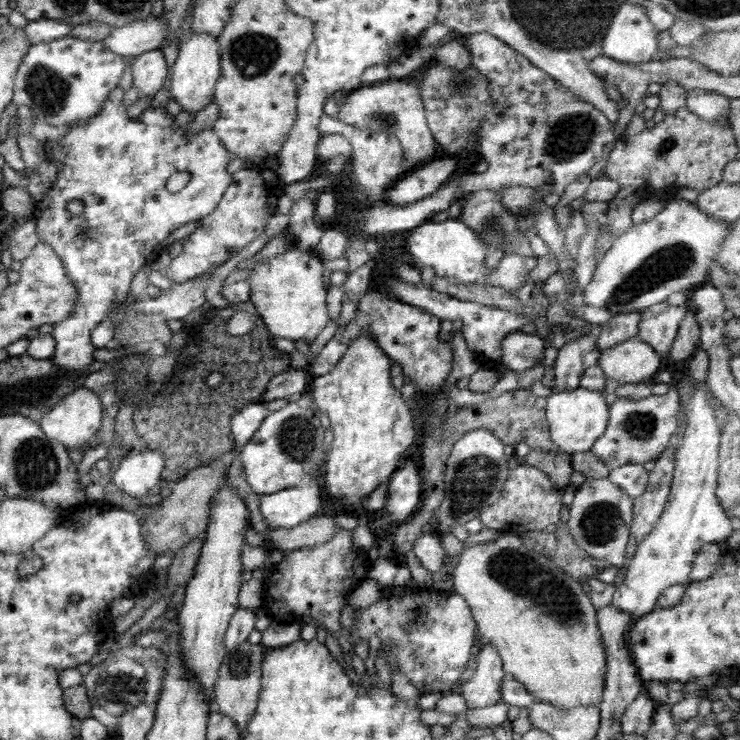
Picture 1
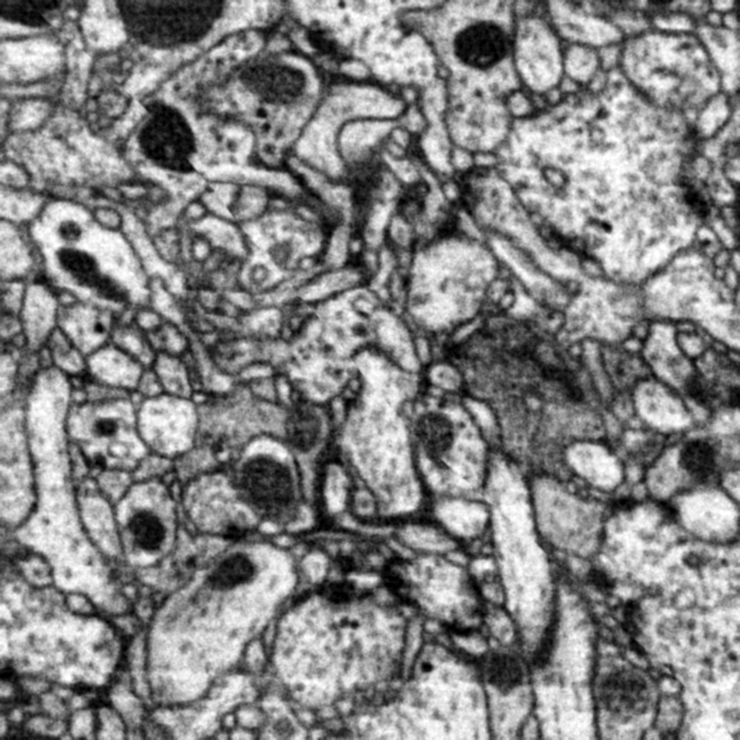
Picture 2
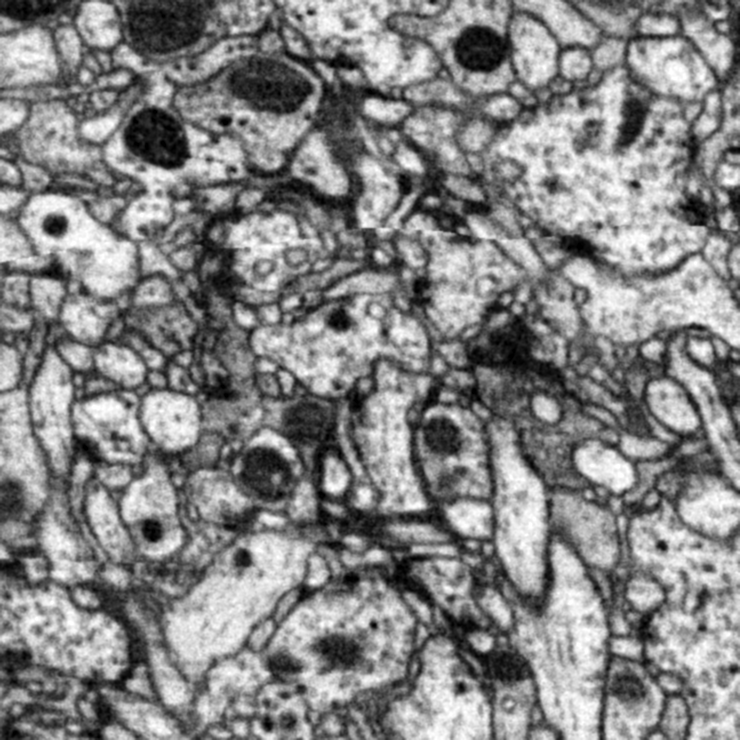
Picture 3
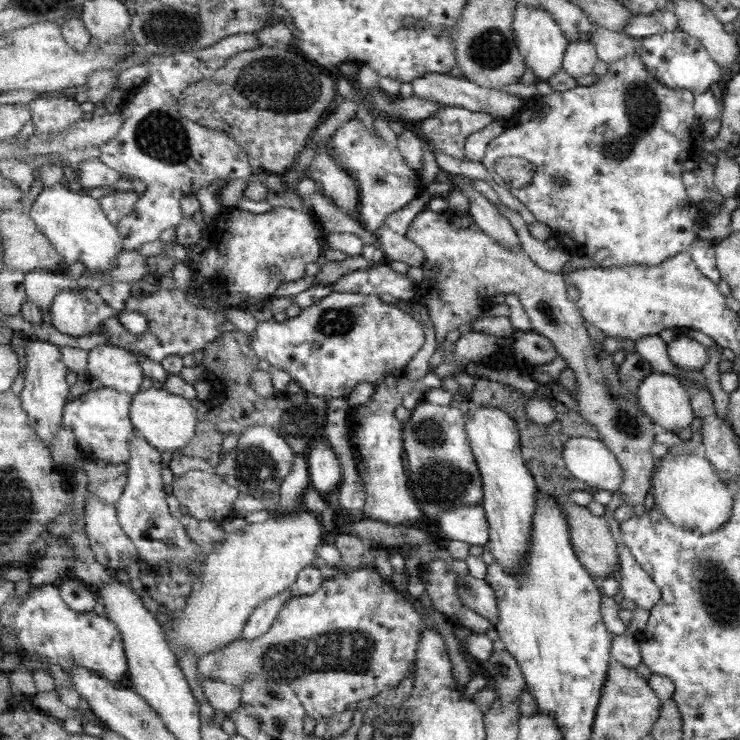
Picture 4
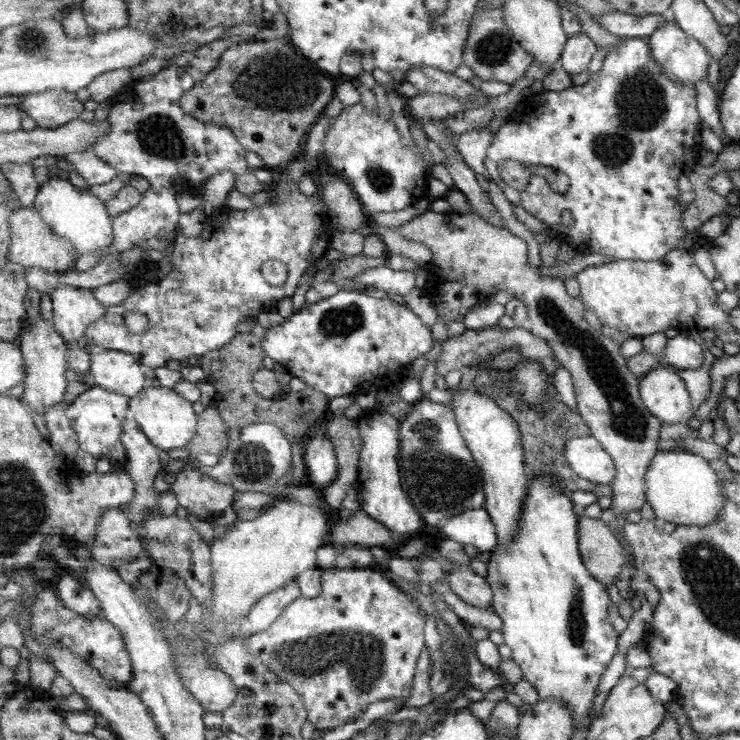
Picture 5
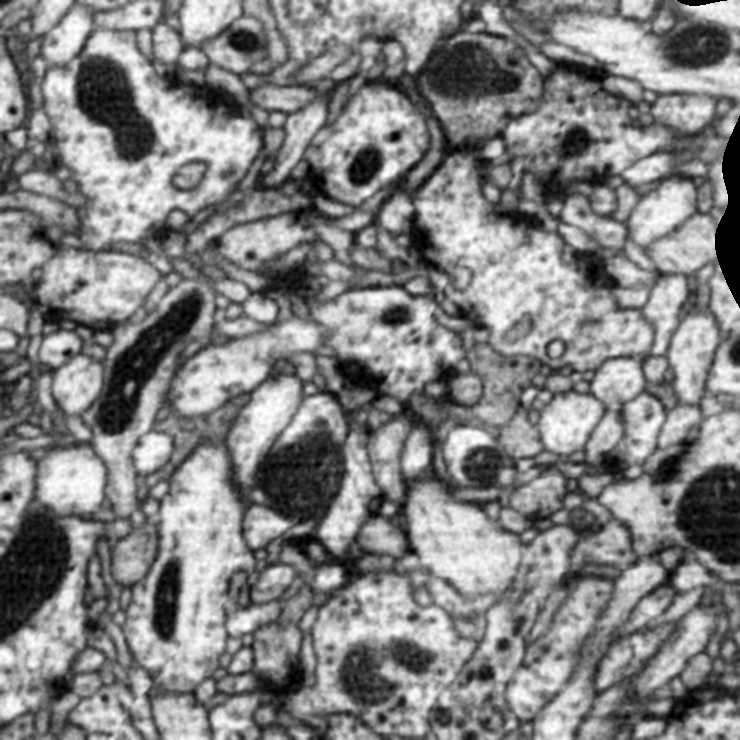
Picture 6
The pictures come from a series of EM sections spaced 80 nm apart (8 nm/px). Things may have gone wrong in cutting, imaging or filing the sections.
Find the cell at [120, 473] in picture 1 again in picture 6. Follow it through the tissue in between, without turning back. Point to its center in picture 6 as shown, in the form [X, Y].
[152, 452]

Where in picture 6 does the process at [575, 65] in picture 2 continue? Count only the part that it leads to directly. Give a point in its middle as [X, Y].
[165, 47]

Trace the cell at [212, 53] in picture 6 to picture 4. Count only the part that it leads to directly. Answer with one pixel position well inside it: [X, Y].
[485, 43]

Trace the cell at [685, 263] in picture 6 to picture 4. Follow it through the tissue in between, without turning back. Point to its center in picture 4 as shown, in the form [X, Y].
[24, 248]

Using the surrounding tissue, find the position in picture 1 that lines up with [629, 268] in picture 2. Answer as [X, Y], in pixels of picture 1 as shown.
[105, 273]

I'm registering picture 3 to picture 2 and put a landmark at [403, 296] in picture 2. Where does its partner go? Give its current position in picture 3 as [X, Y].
[416, 301]

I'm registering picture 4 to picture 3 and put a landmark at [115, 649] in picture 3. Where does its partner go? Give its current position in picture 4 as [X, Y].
[107, 649]

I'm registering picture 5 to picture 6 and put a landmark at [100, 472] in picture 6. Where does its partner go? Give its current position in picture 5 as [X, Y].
[643, 477]

